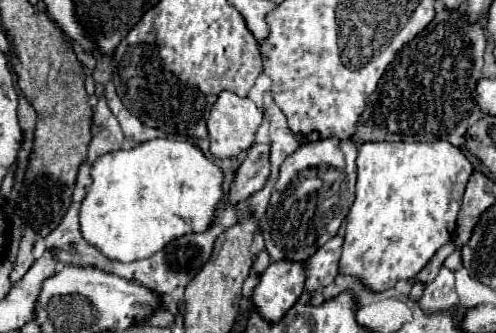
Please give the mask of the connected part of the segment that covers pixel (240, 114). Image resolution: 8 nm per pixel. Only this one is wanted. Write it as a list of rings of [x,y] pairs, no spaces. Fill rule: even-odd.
[[[221,91],[207,121],[211,153],[219,159],[225,159],[225,157],[237,157],[241,151],[247,151],[255,141],[255,133],[261,121],[263,121],[263,111],[249,97],[241,99],[231,91]]]

